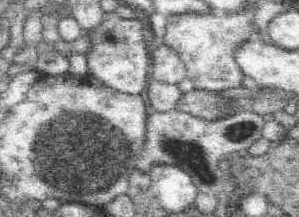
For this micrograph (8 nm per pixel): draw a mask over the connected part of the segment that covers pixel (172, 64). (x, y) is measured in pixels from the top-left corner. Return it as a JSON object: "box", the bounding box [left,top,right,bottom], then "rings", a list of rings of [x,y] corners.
{"box":[151,44,186,85],"rings":[[[164,44],[160,45],[153,52],[153,56],[151,79],[169,85],[178,85],[179,82],[186,79],[186,67],[169,47],[164,46]]]}

